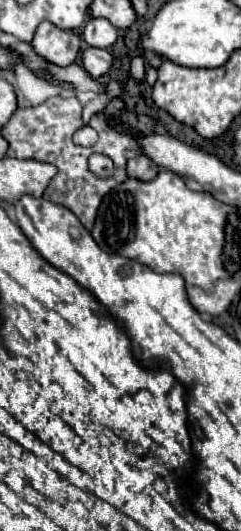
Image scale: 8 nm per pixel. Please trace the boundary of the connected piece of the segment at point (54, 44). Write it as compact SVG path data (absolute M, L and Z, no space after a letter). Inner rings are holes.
M42 21L32 39L32 47L36 49L38 55L62 67L78 61L80 43L82 43L80 35L76 35L74 31L62 31L56 25L50 25L50 21Z

